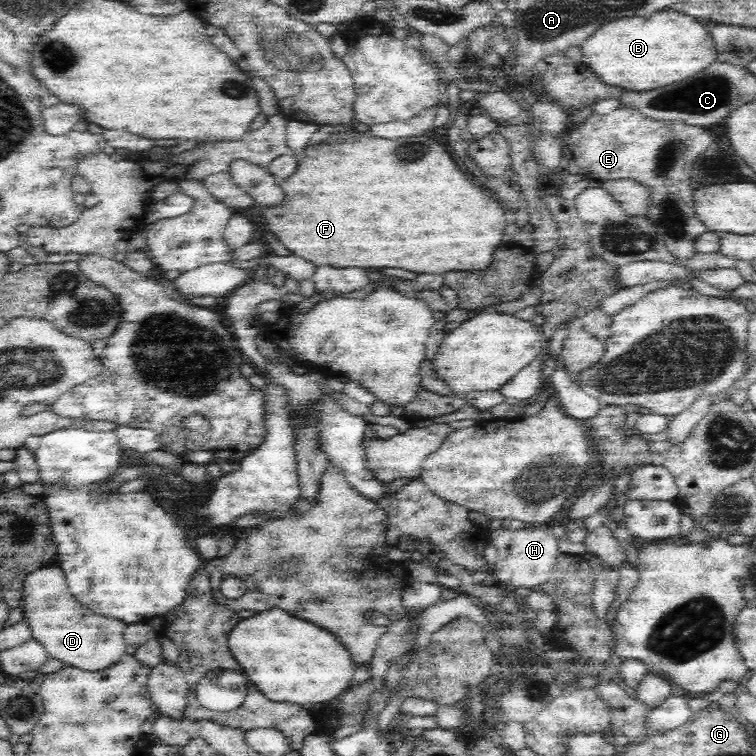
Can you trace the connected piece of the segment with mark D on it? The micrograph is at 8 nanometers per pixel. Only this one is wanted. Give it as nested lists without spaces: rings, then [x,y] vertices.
[[[54,564],[56,568],[42,568],[36,570],[32,574],[28,574],[26,580],[23,582],[22,600],[24,600],[24,616],[26,622],[32,629],[32,639],[40,642],[46,650],[48,650],[49,658],[54,658],[64,662],[64,665],[78,668],[79,670],[98,671],[109,668],[112,664],[116,664],[126,652],[125,640],[123,639],[123,632],[127,624],[125,622],[118,622],[114,618],[102,618],[92,614],[90,610],[86,610],[86,606],[82,606],[70,592],[68,592],[68,585],[64,580],[65,575],[62,576],[61,568]]]

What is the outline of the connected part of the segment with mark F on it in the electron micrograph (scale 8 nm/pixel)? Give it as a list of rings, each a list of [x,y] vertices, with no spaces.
[[[316,125],[316,132],[312,135],[308,146],[304,150],[304,158],[298,164],[296,172],[285,178],[280,183],[280,189],[284,192],[284,202],[280,206],[264,207],[262,216],[266,218],[266,224],[272,234],[280,240],[280,244],[290,250],[296,256],[302,256],[314,266],[331,266],[336,268],[404,268],[418,274],[446,274],[452,271],[480,272],[490,266],[494,251],[502,246],[504,227],[507,225],[504,213],[505,205],[492,193],[482,192],[481,186],[474,186],[466,174],[458,170],[452,156],[446,151],[444,145],[439,144],[440,138],[446,136],[446,127],[432,127],[430,132],[422,136],[397,138],[376,138],[368,132],[354,131],[347,126]]]

